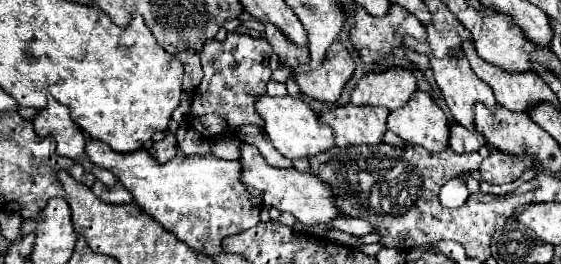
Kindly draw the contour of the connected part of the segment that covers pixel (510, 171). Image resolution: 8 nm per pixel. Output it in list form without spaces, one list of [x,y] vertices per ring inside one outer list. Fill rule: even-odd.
[[[492,151],[488,159],[482,161],[480,173],[482,179],[493,185],[501,185],[516,181],[528,167],[532,167],[530,157],[506,155],[502,151]]]

